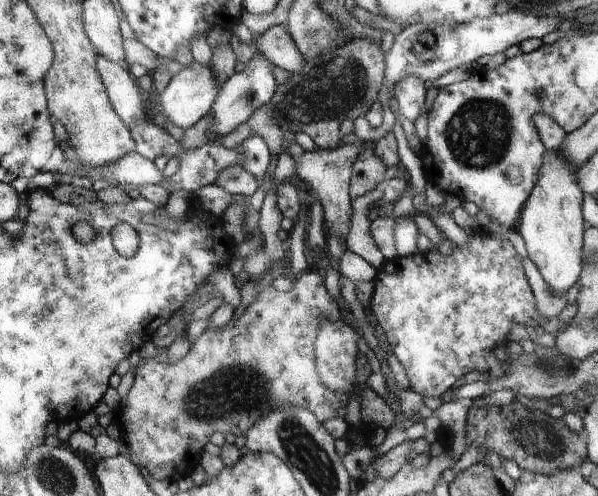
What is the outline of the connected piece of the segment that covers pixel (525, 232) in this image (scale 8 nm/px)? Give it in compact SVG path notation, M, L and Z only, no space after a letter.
M549 152L549 162L544 165L515 228L526 244L528 258L536 264L550 290L554 294L564 294L578 282L582 270L582 192L578 188L578 178L574 180L572 176L570 162L560 152Z

